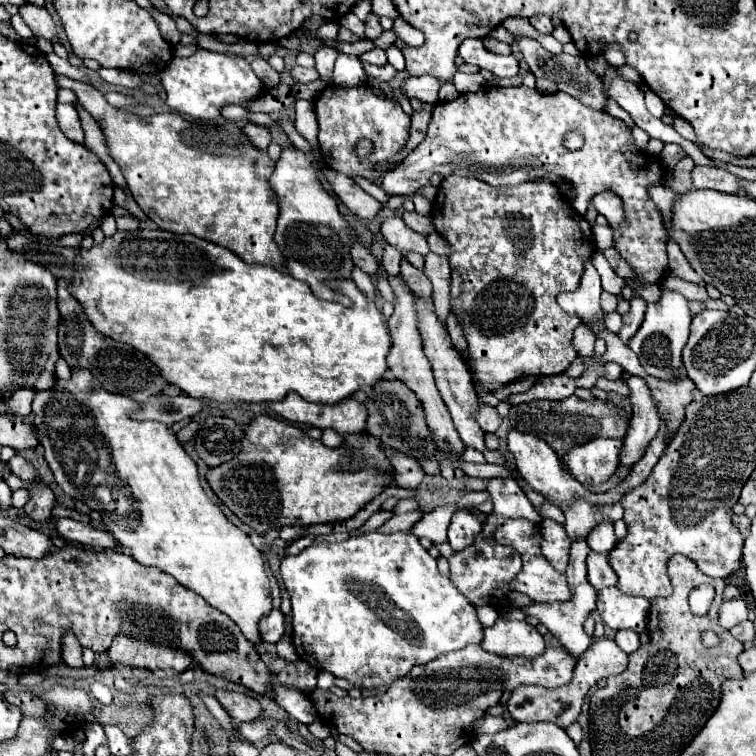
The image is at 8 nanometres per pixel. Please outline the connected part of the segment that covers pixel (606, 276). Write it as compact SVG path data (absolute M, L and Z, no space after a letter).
M596 252L596 254L594 254L592 262L594 262L594 266L596 266L596 270L598 270L600 278L602 278L602 288L604 288L606 292L610 292L610 294L616 294L616 296L620 296L622 288L626 286L626 280L614 274L614 270L608 266L606 258L604 258L600 252Z

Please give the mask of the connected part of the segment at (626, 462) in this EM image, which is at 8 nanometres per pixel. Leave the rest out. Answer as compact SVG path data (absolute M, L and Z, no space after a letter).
M630 376L626 380L630 388L630 404L632 404L632 418L628 432L624 436L624 446L620 454L622 466L632 466L638 462L650 444L650 440L656 436L660 426L660 412L656 410L656 400L652 398L648 384L640 376Z

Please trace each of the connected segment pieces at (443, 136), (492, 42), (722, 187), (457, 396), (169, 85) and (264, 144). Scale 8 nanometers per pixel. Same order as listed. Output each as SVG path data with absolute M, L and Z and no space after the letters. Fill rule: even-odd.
M486 86L486 88L480 88L478 92L460 94L452 102L438 102L434 106L426 138L398 166L394 166L382 176L380 188L388 196L414 196L418 188L428 184L434 172L442 176L448 176L448 174L474 176L492 186L514 186L532 178L548 178L550 182L556 182L556 178L560 176L568 180L580 196L586 196L586 198L592 198L602 190L610 188L624 200L624 212L626 212L624 230L614 234L616 250L636 270L638 274L636 282L638 284L658 282L658 278L667 273L666 234L664 234L662 214L646 192L648 184L656 184L664 180L666 170L660 158L650 158L646 152L640 152L638 156L638 152L632 146L632 134L628 124L624 124L618 118L612 118L604 110L592 110L590 106L584 106L578 98L572 98L570 94L564 94L564 92L544 94L538 90L530 90L526 86L518 86L518 88ZM568 132L580 132L584 136L584 146L580 150L568 150L564 146L564 138Z
M486 36L482 42L484 42L484 48L488 52L492 52L492 54L510 54L510 46L506 42L500 42L500 40L492 38L492 36Z
M694 166L690 172L694 188L714 188L720 192L738 192L736 176L714 166Z
M416 298L416 310L418 310L418 324L420 324L420 336L422 336L422 342L424 342L424 354L428 354L428 360L432 364L432 370L434 370L434 378L436 378L436 386L440 390L440 396L442 400L446 402L450 414L452 414L452 420L454 420L454 426L460 434L460 440L464 442L466 448L478 448L478 446L484 446L484 432L476 420L476 412L480 410L480 402L478 402L478 394L476 394L476 388L472 384L472 374L470 370L466 368L464 360L460 358L460 354L454 350L452 342L450 342L450 336L448 332L444 330L444 326L440 324L440 320L436 318L434 314L434 304L426 304L422 302L420 298Z
M198 50L188 58L172 58L162 70L162 86L168 94L166 104L172 110L202 120L220 118L220 110L226 104L244 106L264 94L262 80L252 72L250 64L244 58L208 50Z
M248 122L248 124L244 126L244 134L248 136L248 140L250 140L260 152L266 152L266 148L270 146L270 132L268 132L268 128L264 128L264 126L258 126L258 124Z

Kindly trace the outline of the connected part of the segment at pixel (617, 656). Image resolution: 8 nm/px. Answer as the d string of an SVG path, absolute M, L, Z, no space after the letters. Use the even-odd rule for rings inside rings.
M600 638L578 658L578 664L574 668L574 676L566 686L560 686L560 688L518 686L508 700L508 712L518 722L554 722L560 728L568 728L570 724L574 724L578 720L580 710L582 710L582 702L584 702L588 690L600 678L608 678L608 674L624 672L626 666L628 666L628 656L616 646L616 642Z

